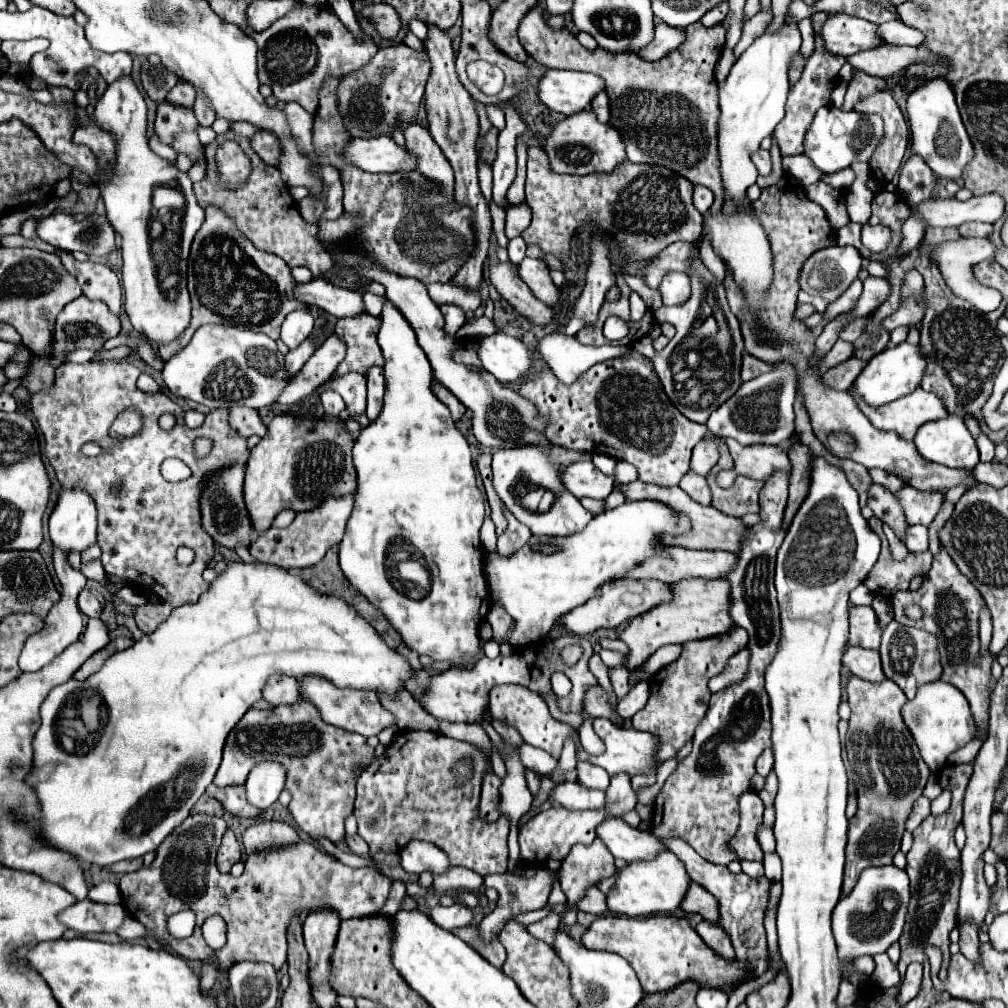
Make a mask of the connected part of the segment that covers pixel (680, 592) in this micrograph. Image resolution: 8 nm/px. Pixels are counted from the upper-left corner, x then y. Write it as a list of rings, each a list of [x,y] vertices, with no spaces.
[[[684,579],[672,585],[672,589],[674,589],[672,603],[662,603],[660,607],[654,607],[644,615],[634,617],[630,625],[620,633],[620,639],[630,647],[628,669],[644,663],[662,645],[706,639],[706,637],[728,633],[734,627],[734,621],[728,615],[730,583],[726,579],[714,579],[714,581]]]

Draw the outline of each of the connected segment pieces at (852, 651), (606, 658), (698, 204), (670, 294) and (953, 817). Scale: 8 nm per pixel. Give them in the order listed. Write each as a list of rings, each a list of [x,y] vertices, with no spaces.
[[[848,647],[842,657],[842,665],[860,679],[874,681],[874,683],[884,679],[878,651],[868,651],[862,647]]]
[[[602,649],[602,651],[600,651],[600,657],[602,657],[602,661],[604,661],[608,667],[624,667],[624,655],[618,653],[618,651]]]
[[[702,185],[694,187],[694,207],[700,213],[706,213],[710,209],[712,201],[714,201],[714,193],[708,187],[702,187]]]
[[[668,273],[662,279],[660,293],[662,293],[664,305],[680,305],[680,303],[688,301],[690,277],[686,273]]]
[[[962,763],[948,769],[948,791],[952,793],[952,807],[948,813],[940,817],[928,817],[914,835],[914,845],[908,851],[908,863],[906,873],[910,877],[910,905],[908,905],[908,919],[904,923],[904,931],[900,935],[900,947],[902,957],[898,963],[898,969],[906,969],[910,961],[926,963],[924,947],[936,945],[942,951],[942,979],[946,977],[946,967],[950,961],[950,931],[958,925],[956,917],[956,899],[958,899],[958,887],[960,887],[960,849],[954,843],[954,829],[958,827],[962,819],[962,799],[972,775],[972,763]]]

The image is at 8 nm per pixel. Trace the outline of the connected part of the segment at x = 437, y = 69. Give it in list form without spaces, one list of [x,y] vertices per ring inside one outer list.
[[[428,25],[428,39],[424,41],[426,51],[430,55],[430,63],[432,63],[432,73],[426,85],[426,109],[428,109],[428,129],[432,133],[432,137],[436,139],[436,143],[440,145],[442,153],[450,159],[450,165],[454,169],[456,181],[454,181],[454,195],[456,201],[460,201],[460,205],[468,205],[472,209],[472,221],[476,225],[476,237],[478,237],[478,245],[476,251],[472,255],[472,259],[456,273],[456,277],[452,279],[452,285],[458,287],[466,287],[466,289],[478,289],[480,281],[482,281],[482,265],[484,259],[488,255],[488,239],[490,239],[490,231],[492,231],[492,221],[490,221],[490,209],[488,203],[480,191],[478,185],[478,169],[476,169],[476,137],[478,137],[478,113],[474,107],[474,99],[472,95],[462,87],[458,75],[456,75],[456,53],[452,49],[452,39],[446,31],[440,31],[438,27]]]

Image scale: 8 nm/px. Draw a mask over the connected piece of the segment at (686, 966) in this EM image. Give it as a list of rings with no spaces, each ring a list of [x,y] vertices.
[[[602,915],[584,931],[582,945],[622,955],[638,973],[646,993],[666,993],[686,981],[694,981],[704,989],[734,991],[742,983],[754,979],[750,963],[740,963],[738,959],[730,961],[714,953],[686,919],[674,915],[654,915],[646,919]]]

